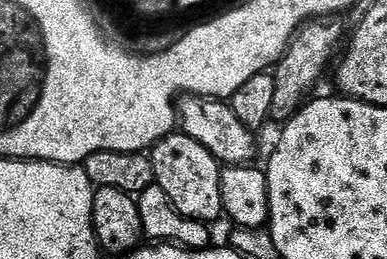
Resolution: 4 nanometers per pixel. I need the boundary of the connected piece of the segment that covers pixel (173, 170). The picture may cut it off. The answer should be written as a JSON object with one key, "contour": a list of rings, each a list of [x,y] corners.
{"contour":[[[171,134],[158,141],[149,149],[148,155],[154,171],[154,183],[168,194],[170,204],[187,221],[214,220],[223,215],[220,198],[220,178],[222,168],[220,161],[211,152],[204,150],[200,142],[196,142],[185,134]]]}

